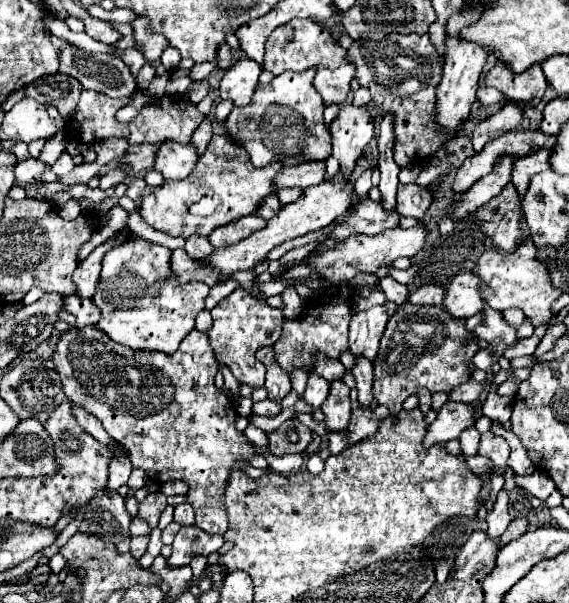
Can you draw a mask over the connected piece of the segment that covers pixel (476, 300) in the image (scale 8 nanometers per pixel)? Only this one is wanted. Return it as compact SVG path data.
M472 270L456 274L448 284L444 308L458 318L470 318L478 314L486 304L482 298L482 286L484 282Z

